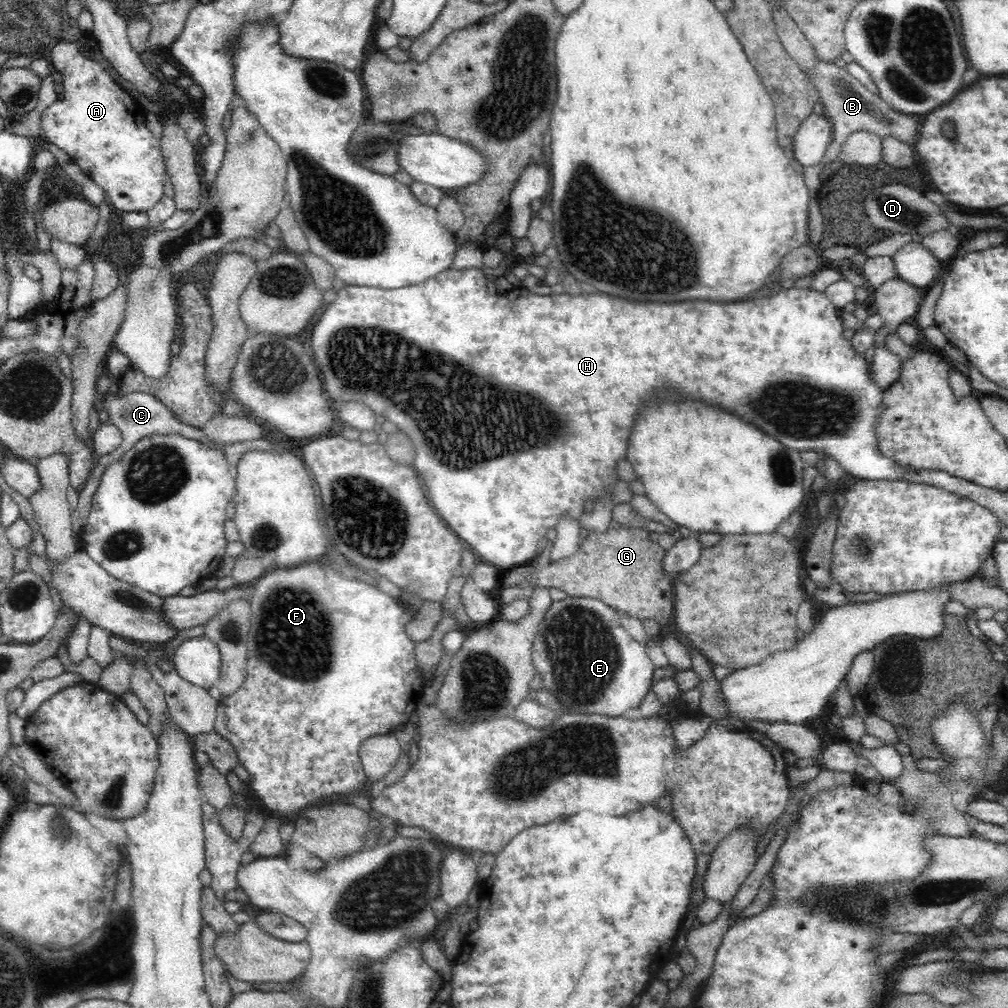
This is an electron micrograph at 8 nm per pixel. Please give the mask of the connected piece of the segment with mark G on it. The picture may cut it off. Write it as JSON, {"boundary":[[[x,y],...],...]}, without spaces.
{"boundary":[[[616,522],[610,524],[610,530],[606,534],[594,534],[590,532],[586,538],[582,538],[580,552],[577,549],[571,557],[564,557],[562,560],[551,561],[548,567],[541,569],[538,574],[530,576],[528,568],[520,566],[513,570],[502,572],[499,580],[500,587],[506,588],[514,585],[534,585],[536,587],[560,588],[567,596],[580,598],[596,598],[604,604],[619,610],[624,614],[629,614],[638,620],[654,620],[660,625],[666,624],[673,618],[673,581],[670,575],[666,575],[664,566],[666,550],[658,542],[650,542],[648,534],[644,530],[634,530],[628,532]]]}

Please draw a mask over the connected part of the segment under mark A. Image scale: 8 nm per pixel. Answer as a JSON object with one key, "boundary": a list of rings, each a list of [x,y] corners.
{"boundary":[[[60,42],[52,49],[50,60],[43,56],[35,58],[29,65],[29,71],[43,81],[50,72],[49,65],[62,76],[64,98],[58,98],[41,114],[42,139],[46,138],[60,150],[64,150],[76,162],[76,166],[92,178],[94,184],[105,190],[117,210],[124,213],[148,212],[152,206],[156,206],[156,202],[164,198],[164,179],[167,172],[161,144],[145,126],[145,112],[100,64],[80,53],[77,43]]]}

